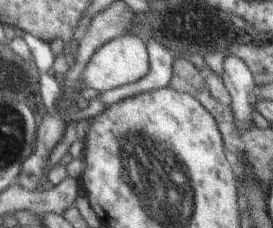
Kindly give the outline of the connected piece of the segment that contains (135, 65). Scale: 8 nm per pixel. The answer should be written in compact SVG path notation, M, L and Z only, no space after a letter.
M123 33L108 40L91 55L90 61L83 69L81 84L102 92L139 80L148 68L146 42L135 33Z

